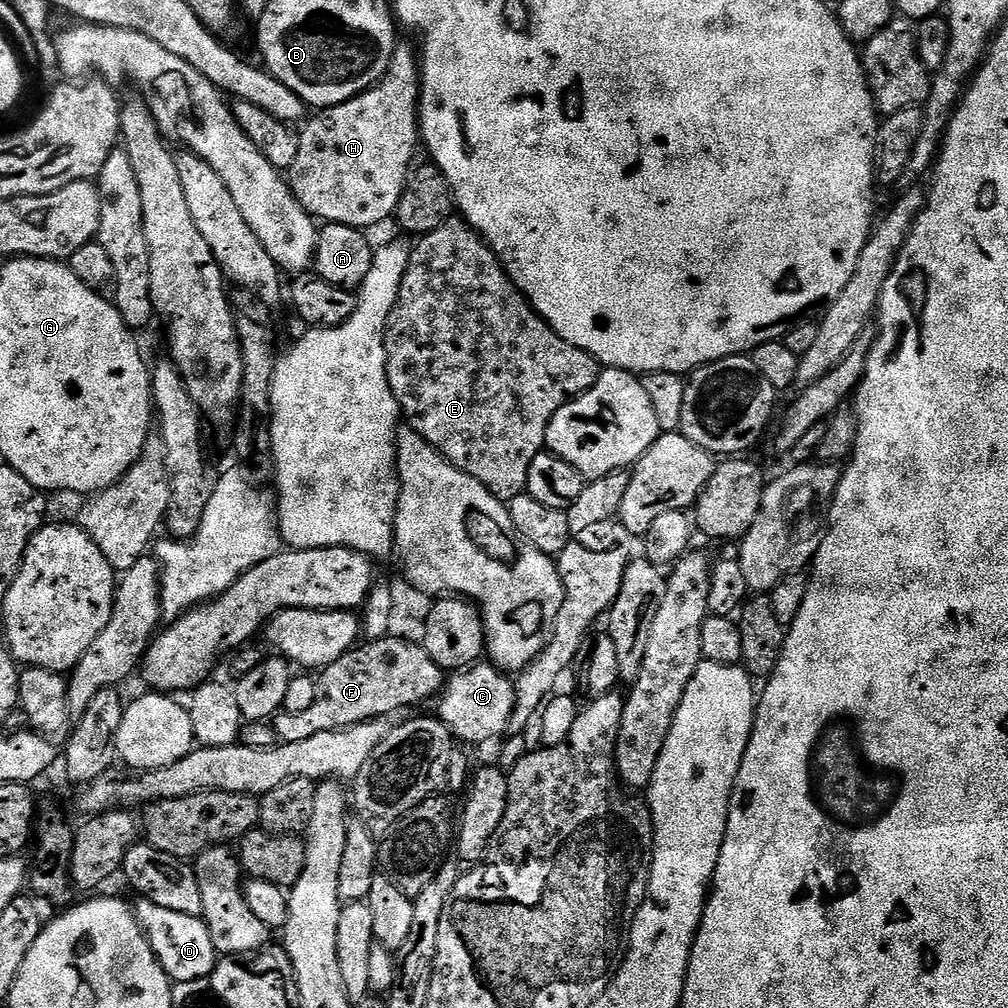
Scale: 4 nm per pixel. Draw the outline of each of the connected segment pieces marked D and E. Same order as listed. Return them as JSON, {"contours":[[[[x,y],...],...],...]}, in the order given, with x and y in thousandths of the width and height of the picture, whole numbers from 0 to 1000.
{"contours":[[[[142,891],[134,894],[133,904],[168,972],[179,977],[190,976],[193,972],[205,973],[209,969],[214,960],[216,945],[212,931],[208,931],[206,916],[201,911],[177,907],[177,903],[165,903],[165,899],[157,899]]],[[[449,216],[443,218],[438,224],[435,224],[435,228],[431,228],[427,232],[416,235],[415,241],[409,246],[409,255],[405,257],[405,263],[403,264],[403,272],[399,276],[399,284],[397,285],[397,291],[395,292],[395,300],[393,306],[387,312],[385,316],[385,326],[381,332],[381,342],[383,343],[383,371],[385,372],[385,378],[387,379],[387,387],[391,387],[391,395],[397,401],[397,407],[400,416],[403,418],[404,424],[410,425],[413,430],[419,435],[423,435],[423,438],[427,438],[427,442],[431,442],[433,447],[438,452],[443,454],[447,460],[449,460],[454,466],[458,466],[462,470],[466,470],[466,474],[474,474],[474,478],[478,478],[478,482],[482,482],[482,486],[486,486],[486,490],[490,490],[496,496],[501,498],[521,491],[524,487],[524,471],[526,470],[526,458],[530,458],[530,454],[535,448],[541,447],[542,444],[542,427],[546,423],[546,419],[550,415],[550,411],[554,411],[554,407],[558,407],[558,403],[562,403],[566,397],[571,396],[578,389],[584,389],[589,383],[589,379],[595,374],[597,368],[597,362],[595,358],[590,357],[585,351],[581,351],[581,347],[573,347],[573,343],[569,343],[565,339],[562,339],[553,329],[543,321],[540,316],[528,307],[528,302],[520,293],[514,288],[514,284],[510,284],[510,280],[502,272],[502,268],[496,263],[496,258],[492,253],[488,251],[488,247],[481,242],[480,237],[465,222],[461,222],[459,217]]]]}

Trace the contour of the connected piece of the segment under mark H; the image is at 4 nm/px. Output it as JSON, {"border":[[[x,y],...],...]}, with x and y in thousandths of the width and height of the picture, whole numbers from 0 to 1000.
{"border":[[[394,43],[389,55],[389,63],[385,67],[385,74],[377,82],[370,83],[368,87],[364,87],[363,90],[358,91],[357,94],[351,96],[349,99],[333,103],[330,107],[314,110],[313,112],[313,116],[310,120],[307,118],[297,128],[298,144],[296,145],[296,157],[292,157],[287,170],[290,172],[285,172],[284,178],[290,184],[290,191],[294,193],[294,199],[314,219],[326,222],[342,222],[348,226],[366,228],[365,226],[371,225],[372,222],[377,222],[380,218],[388,219],[392,215],[393,205],[401,194],[401,188],[405,185],[407,172],[411,167],[409,158],[413,155],[413,143],[415,147],[415,136],[417,135],[417,61],[418,57],[415,55],[414,45],[412,48],[409,44]]]}

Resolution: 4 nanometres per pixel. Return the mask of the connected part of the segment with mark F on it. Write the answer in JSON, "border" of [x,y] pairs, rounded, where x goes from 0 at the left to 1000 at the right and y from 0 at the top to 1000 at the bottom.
{"border":[[[390,633],[382,634],[373,635],[370,639],[358,638],[352,645],[339,649],[335,657],[320,664],[313,675],[313,691],[308,704],[300,704],[300,708],[291,710],[281,704],[275,706],[272,711],[275,735],[284,738],[304,736],[304,732],[312,732],[312,728],[334,726],[352,718],[362,718],[365,714],[384,713],[393,706],[413,702],[427,693],[430,695],[442,678],[441,664],[436,663],[429,653],[419,649],[412,638],[400,638]]]}

